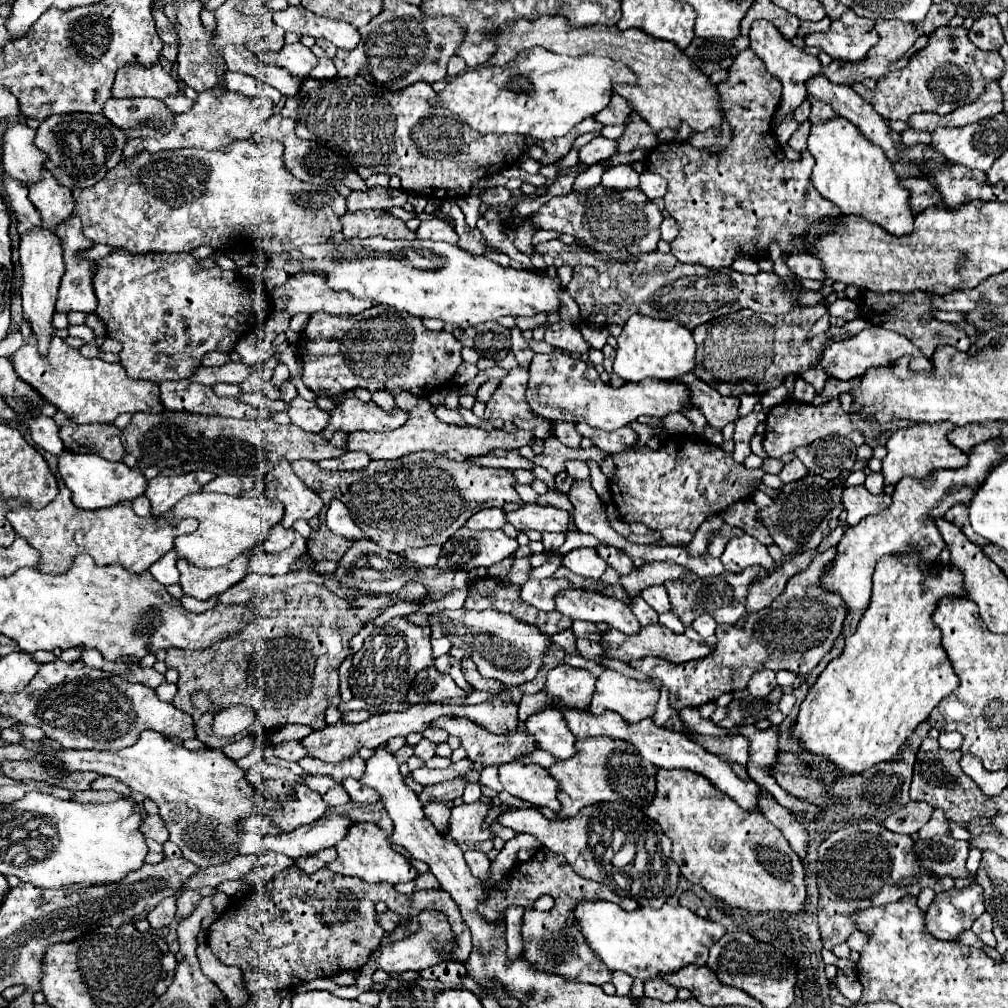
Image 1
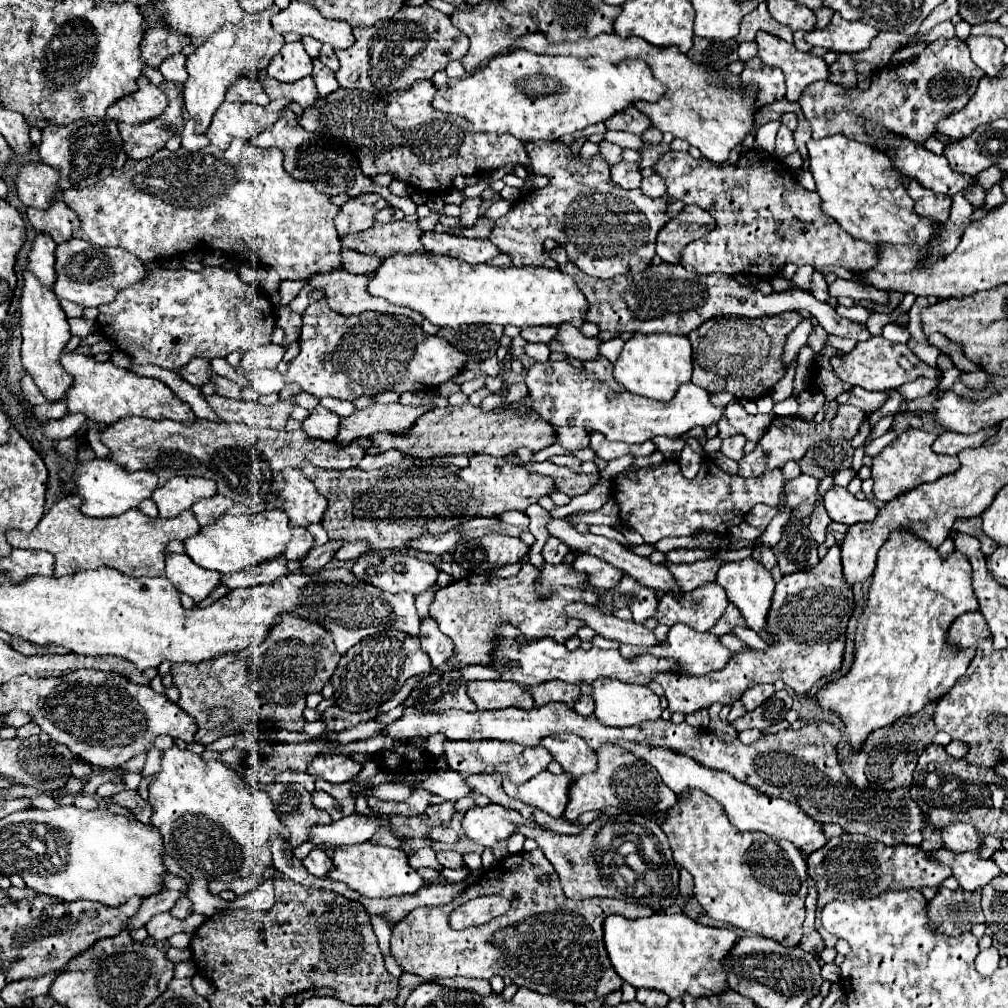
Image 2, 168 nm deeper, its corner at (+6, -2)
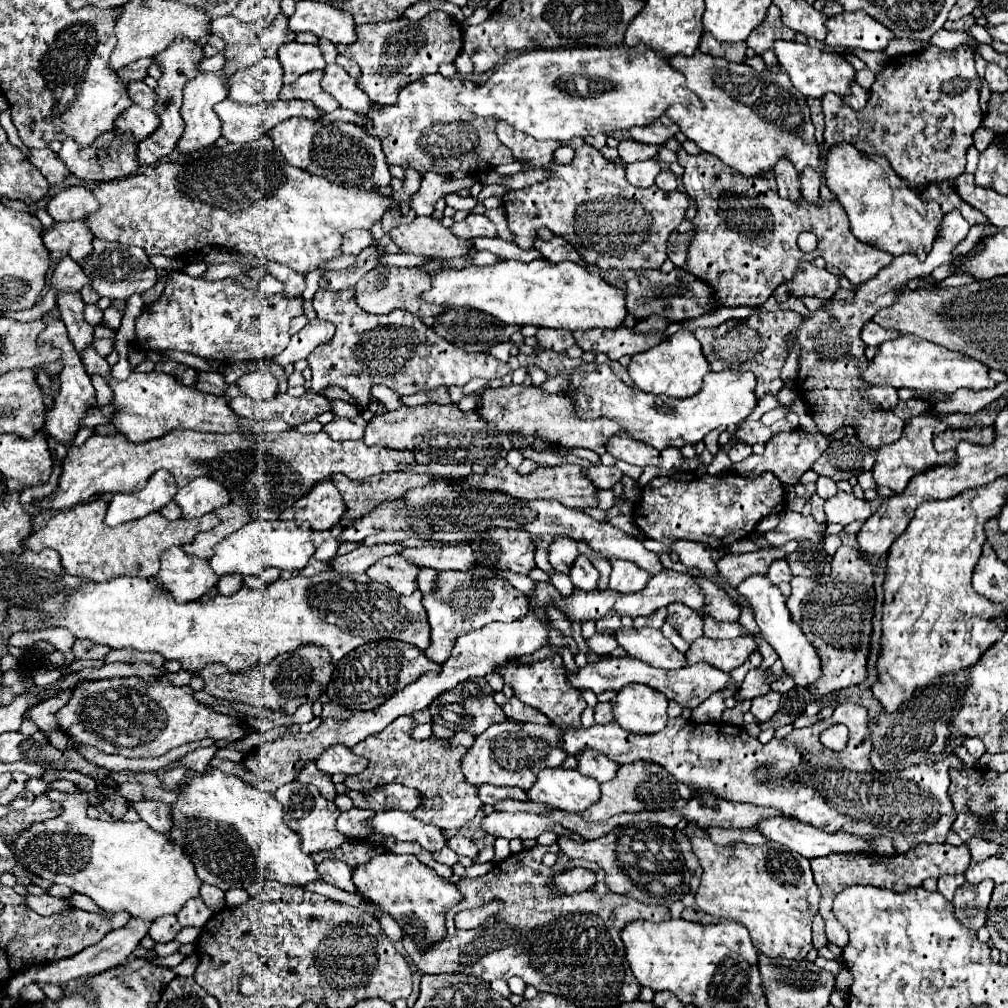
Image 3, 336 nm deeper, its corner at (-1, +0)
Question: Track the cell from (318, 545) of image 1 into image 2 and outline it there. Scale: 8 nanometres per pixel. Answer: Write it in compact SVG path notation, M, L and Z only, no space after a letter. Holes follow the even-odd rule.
M475 454L473 458L471 458L471 464L467 466L467 468L449 468L447 464L437 464L437 462L431 462L431 460L427 460L427 462L421 462L421 464L413 464L413 462L409 462L409 460L403 460L403 462L399 462L399 464L395 464L395 466L385 466L385 468L381 468L381 470L371 470L371 472L365 472L365 470L323 470L323 468L317 468L317 466L313 466L313 464L307 464L305 468L303 468L303 472L307 474L307 476L311 476L311 480L315 482L315 486L319 488L319 492L323 494L323 496L327 496L327 500L329 500L329 508L327 508L327 516L323 518L323 526L325 526L325 530L329 532L329 536L331 538L341 538L341 540L345 540L345 542L357 542L357 540L367 540L369 542L369 546L375 550L375 548L403 548L409 540L413 540L413 538L419 538L421 534L441 534L441 532L447 532L447 530L451 530L453 526L457 526L457 524L461 524L461 522L465 522L465 518L469 518L469 514L475 514L475 512L471 512L473 508L479 508L481 510L481 514L483 516L497 516L497 514L501 514L501 512L505 512L505 510L519 510L519 512L523 512L523 510L527 510L527 506L531 506L531 504L535 504L541 496L549 496L553 490L557 490L557 484L549 478L549 476L543 476L543 474L537 474L537 472L529 472L525 466L513 466L513 464L509 464L509 462L505 462L503 458L495 458L495 456L487 456L487 454Z

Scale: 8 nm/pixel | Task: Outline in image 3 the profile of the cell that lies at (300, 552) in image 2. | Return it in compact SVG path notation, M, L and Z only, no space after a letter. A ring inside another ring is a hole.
M326 530L326 532L312 532L312 542L316 546L316 552L314 552L316 560L332 560L336 556L338 542L332 536L330 530Z

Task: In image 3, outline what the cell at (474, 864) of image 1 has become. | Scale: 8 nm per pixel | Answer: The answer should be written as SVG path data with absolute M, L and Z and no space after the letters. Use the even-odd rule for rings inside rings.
M444 846L442 850L438 850L438 852L434 852L432 854L440 864L446 864L446 866L454 866L456 862L458 862L458 854L454 852L454 850L450 850L448 846Z

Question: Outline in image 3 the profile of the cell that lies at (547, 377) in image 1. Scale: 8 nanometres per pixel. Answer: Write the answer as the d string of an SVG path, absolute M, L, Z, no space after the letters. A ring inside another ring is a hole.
M582 364L574 372L570 372L570 382L564 388L564 392L574 402L574 414L582 420L596 420L596 418L608 418L618 422L622 430L652 448L664 450L666 446L682 448L684 444L698 444L708 432L738 424L744 420L756 406L754 396L756 376L752 372L708 372L702 384L702 390L690 398L674 400L668 396L654 396L646 394L640 388L630 388L622 380L614 376L610 366L606 364Z

